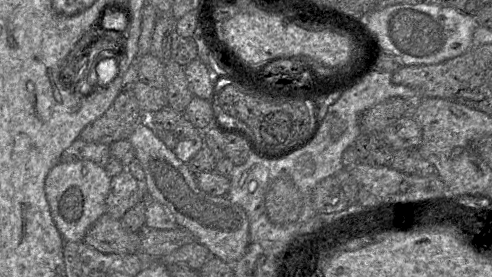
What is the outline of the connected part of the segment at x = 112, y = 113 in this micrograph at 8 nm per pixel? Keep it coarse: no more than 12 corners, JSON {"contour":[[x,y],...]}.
{"contour":[[121,90],[80,139],[128,140],[144,120],[133,90]]}

